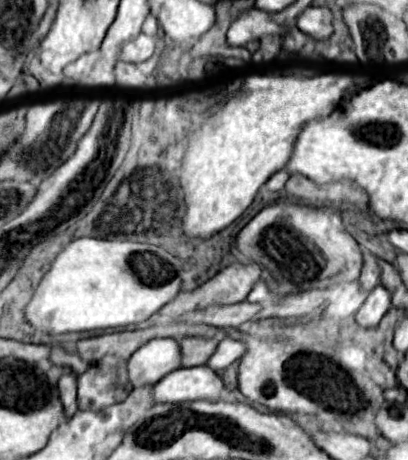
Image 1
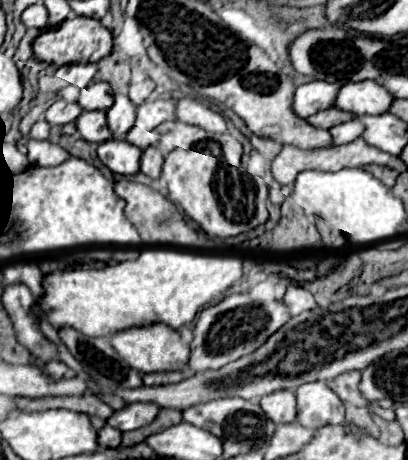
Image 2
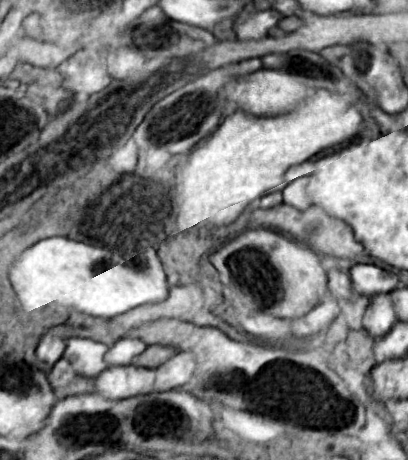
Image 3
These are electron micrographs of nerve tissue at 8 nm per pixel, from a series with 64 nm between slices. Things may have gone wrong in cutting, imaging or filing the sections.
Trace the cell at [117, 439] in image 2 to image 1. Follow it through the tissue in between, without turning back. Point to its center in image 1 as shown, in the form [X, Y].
[317, 23]

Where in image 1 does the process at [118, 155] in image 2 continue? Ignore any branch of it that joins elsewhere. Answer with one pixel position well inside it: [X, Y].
[402, 239]

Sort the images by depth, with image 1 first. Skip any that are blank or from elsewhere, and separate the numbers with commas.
1, 3, 2

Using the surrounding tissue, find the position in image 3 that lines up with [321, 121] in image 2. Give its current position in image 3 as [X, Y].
[153, 353]

